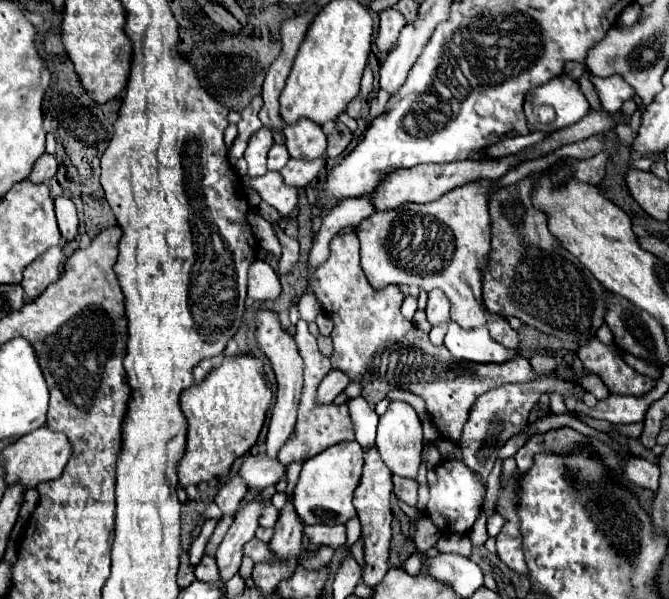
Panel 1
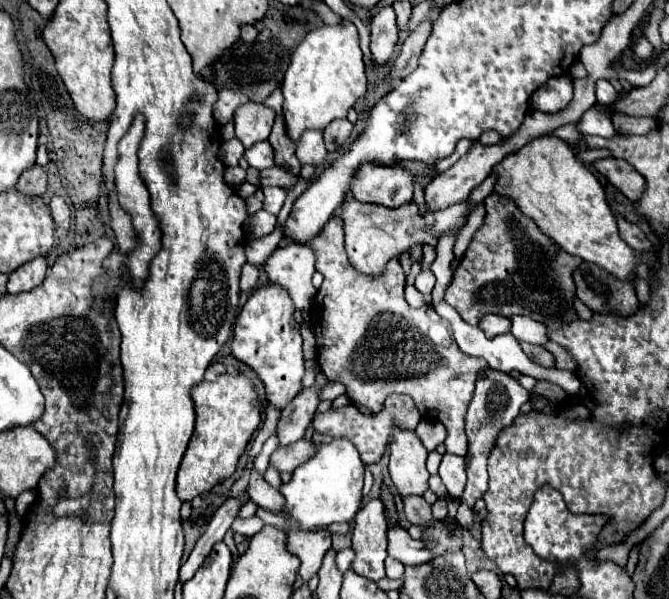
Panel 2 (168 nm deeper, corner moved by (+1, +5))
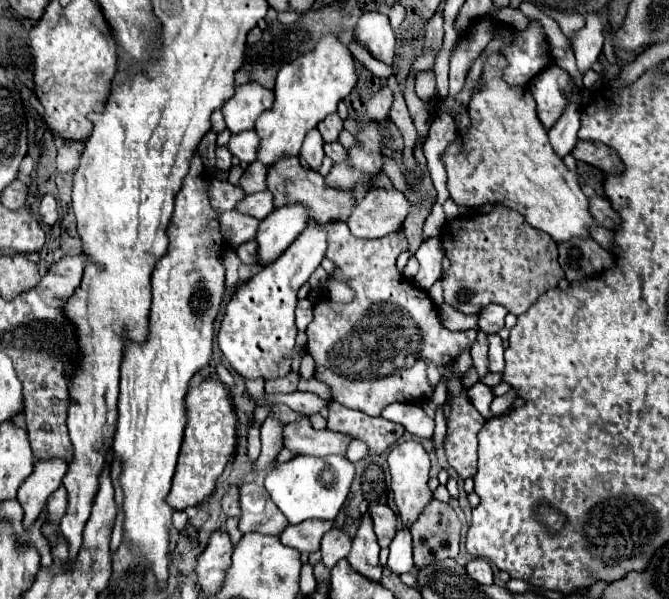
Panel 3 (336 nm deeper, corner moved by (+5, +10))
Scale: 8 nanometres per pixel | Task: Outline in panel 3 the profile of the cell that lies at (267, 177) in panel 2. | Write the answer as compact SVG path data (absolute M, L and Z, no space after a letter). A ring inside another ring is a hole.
M259 160L249 164L245 168L241 180L239 180L239 186L243 190L247 190L247 194L267 190L267 166L263 162L259 162Z

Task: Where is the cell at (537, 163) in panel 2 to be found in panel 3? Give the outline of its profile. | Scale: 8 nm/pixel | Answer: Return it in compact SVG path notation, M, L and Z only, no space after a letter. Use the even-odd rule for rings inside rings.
M491 54L483 66L483 78L487 78L487 86L479 90L479 94L471 96L469 116L471 130L467 134L459 134L457 140L443 154L443 162L447 168L447 188L451 198L469 208L477 208L481 204L505 204L511 210L517 210L525 216L525 220L537 228L547 232L555 242L567 242L571 238L589 238L589 228L593 224L593 216L589 212L587 198L581 190L581 182L577 172L571 172L563 158L551 148L547 130L537 118L537 106L527 88L511 90L499 78L499 54Z

